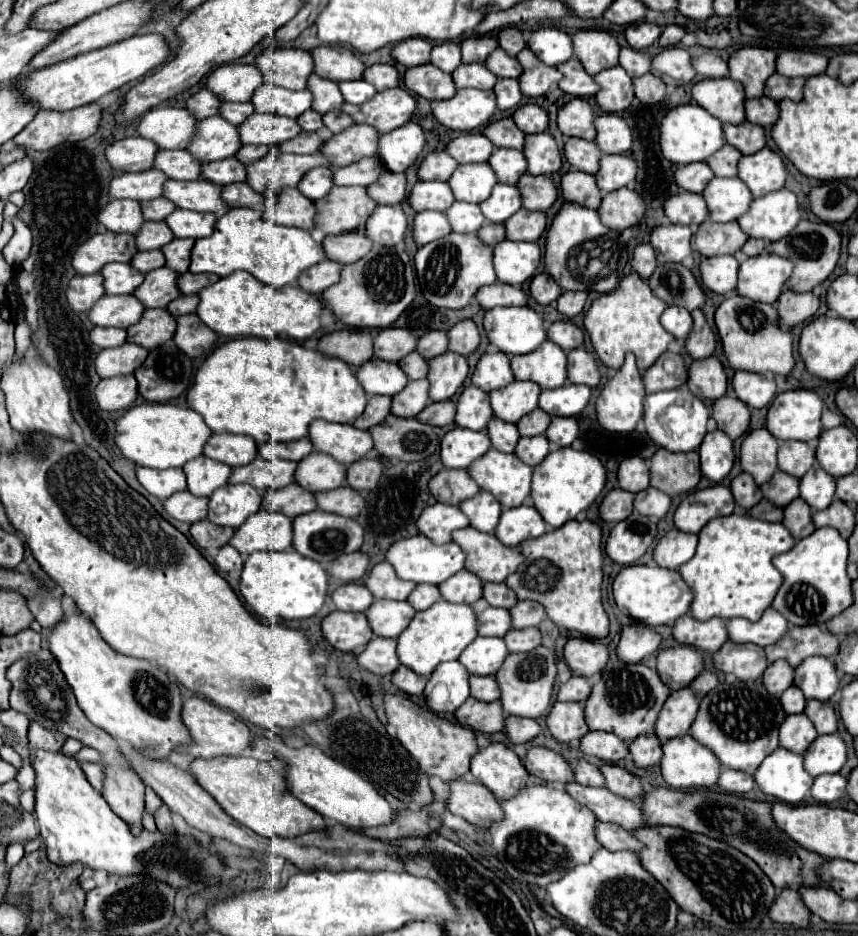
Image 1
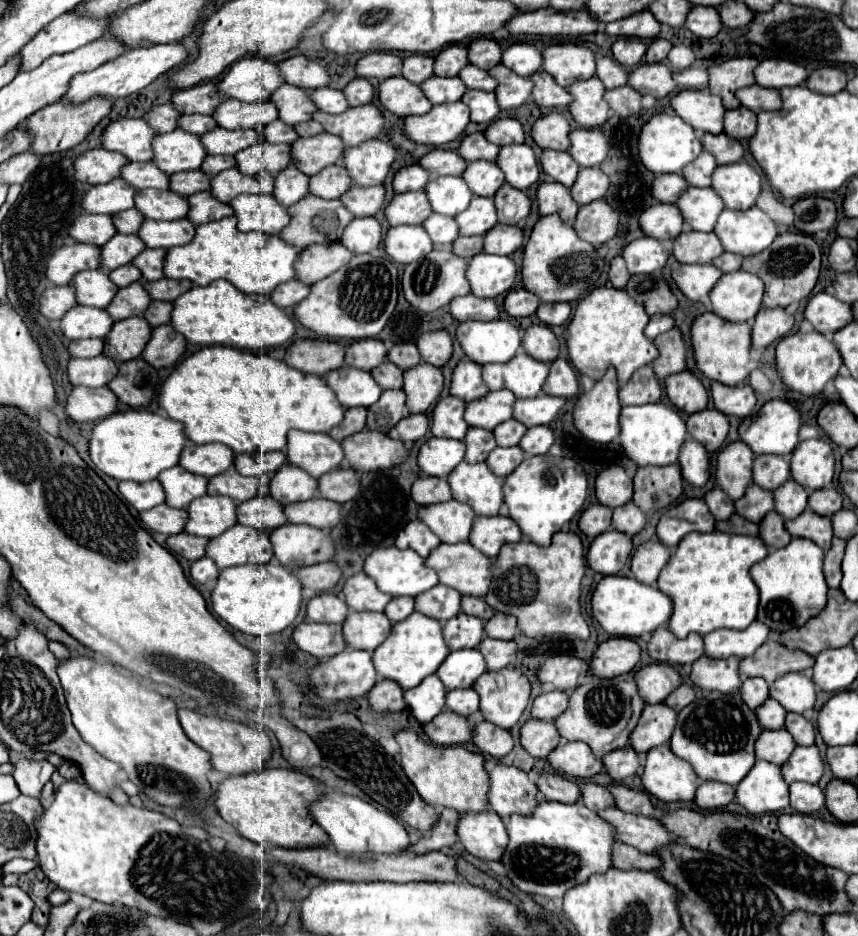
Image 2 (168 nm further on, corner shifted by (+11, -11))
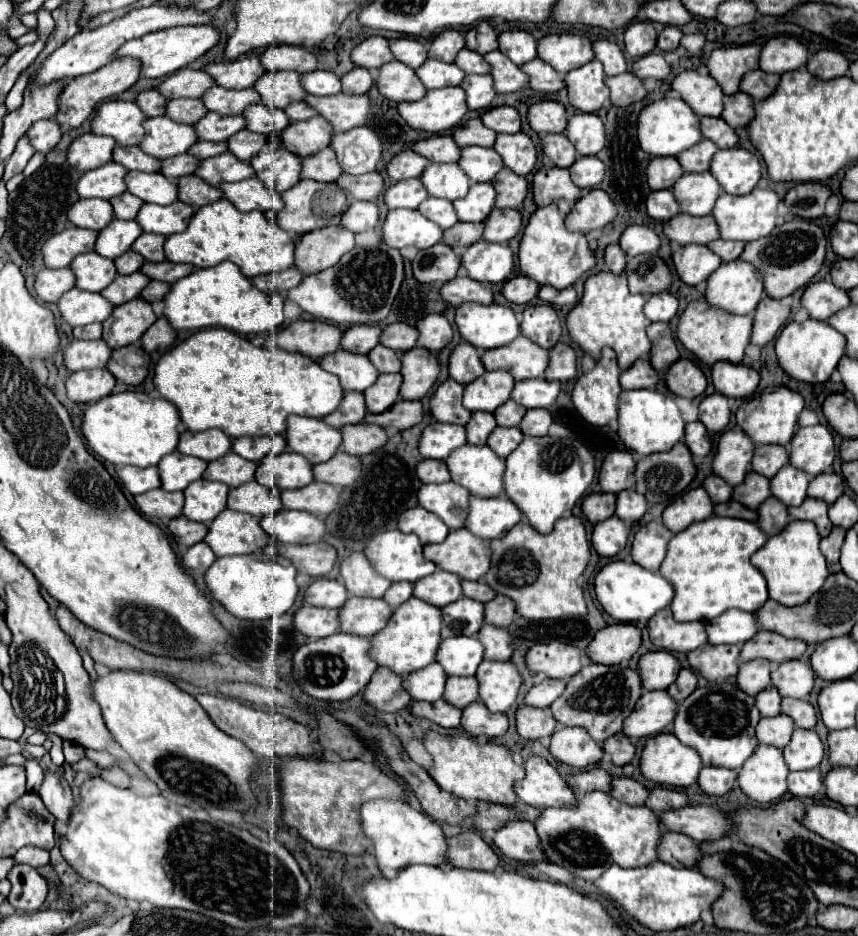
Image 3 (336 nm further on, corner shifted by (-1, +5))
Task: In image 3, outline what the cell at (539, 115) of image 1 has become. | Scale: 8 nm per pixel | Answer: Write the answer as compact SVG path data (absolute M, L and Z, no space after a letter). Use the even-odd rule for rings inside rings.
M500 106L500 108L490 108L488 112L484 112L482 122L492 128L494 132L506 132L506 134L516 134L522 130L522 120L516 108L512 106Z

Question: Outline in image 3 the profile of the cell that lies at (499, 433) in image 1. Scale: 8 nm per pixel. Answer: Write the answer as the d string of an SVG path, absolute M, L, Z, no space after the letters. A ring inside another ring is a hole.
M472 412L470 422L466 424L466 440L468 444L486 444L488 436L496 428L496 420L490 412Z

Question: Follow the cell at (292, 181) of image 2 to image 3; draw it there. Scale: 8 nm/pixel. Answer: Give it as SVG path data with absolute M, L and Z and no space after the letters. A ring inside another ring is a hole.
M266 145L250 164L254 166L256 176L260 180L264 180L264 184L268 188L274 188L277 192L284 192L284 190L288 190L288 188L292 188L292 186L296 186L300 182L300 164L302 164L302 158L292 154L286 148L271 151Z

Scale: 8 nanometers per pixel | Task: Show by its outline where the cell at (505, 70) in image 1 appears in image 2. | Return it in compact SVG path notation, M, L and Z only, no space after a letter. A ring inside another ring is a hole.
M472 64L464 66L460 72L458 72L458 78L468 86L468 88L476 88L476 90L486 90L486 92L492 92L496 88L496 80L492 76L488 76L486 70L480 70Z

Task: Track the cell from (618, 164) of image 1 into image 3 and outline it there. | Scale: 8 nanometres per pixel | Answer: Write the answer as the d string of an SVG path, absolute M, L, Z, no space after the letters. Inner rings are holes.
M582 156L576 160L576 164L570 166L570 174L576 186L592 190L604 178L604 162L598 160L596 156Z

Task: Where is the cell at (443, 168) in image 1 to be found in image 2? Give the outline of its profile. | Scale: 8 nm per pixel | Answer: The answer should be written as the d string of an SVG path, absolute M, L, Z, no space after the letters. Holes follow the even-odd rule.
M418 164L400 168L392 178L392 188L396 194L410 192L410 190L424 190L424 184L430 180L430 174L420 168Z

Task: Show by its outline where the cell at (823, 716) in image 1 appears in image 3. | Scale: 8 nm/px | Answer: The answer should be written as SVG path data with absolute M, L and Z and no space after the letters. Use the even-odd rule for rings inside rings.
M784 698L782 700L782 712L794 718L796 728L814 728L816 726L816 710L806 700Z

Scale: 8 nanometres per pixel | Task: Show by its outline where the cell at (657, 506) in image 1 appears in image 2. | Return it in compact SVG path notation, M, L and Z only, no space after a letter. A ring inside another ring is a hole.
M632 502L618 506L612 514L612 528L618 532L626 532L630 536L638 534L644 528L644 524L646 524L646 516Z

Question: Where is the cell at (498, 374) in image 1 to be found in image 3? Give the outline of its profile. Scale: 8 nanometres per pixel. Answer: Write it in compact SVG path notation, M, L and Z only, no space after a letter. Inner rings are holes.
M460 342L454 352L450 354L450 364L448 364L448 372L450 378L454 378L460 384L470 384L472 380L476 380L478 376L482 376L486 372L482 360L480 360L480 352L476 346L468 344L468 342Z

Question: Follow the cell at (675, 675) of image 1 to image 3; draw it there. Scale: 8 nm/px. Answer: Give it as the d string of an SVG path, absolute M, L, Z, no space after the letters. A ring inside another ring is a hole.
M666 650L646 652L640 658L640 676L644 690L666 690L678 676L680 662Z

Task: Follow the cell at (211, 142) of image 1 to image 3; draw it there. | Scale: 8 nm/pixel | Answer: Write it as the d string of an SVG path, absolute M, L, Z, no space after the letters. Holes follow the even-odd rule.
M168 116L148 118L144 122L144 128L146 128L146 136L140 148L150 156L160 156L160 160L184 154L188 152L188 148L192 148L192 144L198 142L198 134L194 126L174 122Z

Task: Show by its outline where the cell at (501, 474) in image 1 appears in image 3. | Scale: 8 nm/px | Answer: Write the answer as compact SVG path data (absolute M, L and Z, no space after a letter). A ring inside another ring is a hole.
M464 444L446 460L452 480L472 496L496 498L504 492L504 460L488 446Z

